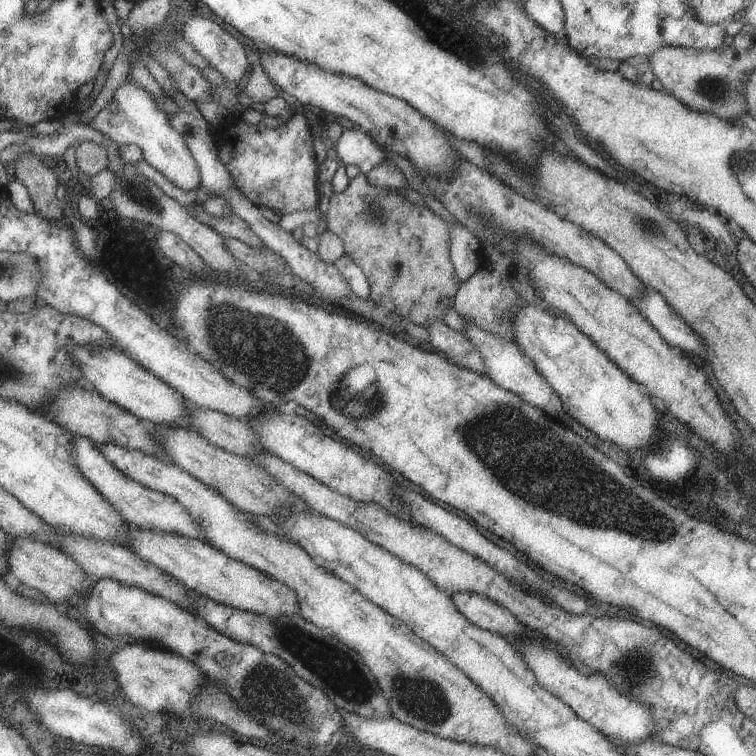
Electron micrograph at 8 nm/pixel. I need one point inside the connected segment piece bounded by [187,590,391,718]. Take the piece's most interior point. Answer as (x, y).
(324, 662)

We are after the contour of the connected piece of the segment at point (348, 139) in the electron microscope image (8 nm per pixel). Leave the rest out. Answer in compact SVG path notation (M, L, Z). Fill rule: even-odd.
M355 128L341 132L339 140L335 142L335 154L339 162L343 162L343 166L357 164L359 172L365 176L373 166L385 160L379 146L363 130L355 130Z

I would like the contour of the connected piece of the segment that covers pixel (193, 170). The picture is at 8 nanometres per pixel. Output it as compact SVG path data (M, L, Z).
M125 78L111 90L111 100L107 102L107 108L103 108L93 118L91 128L115 142L117 146L139 148L145 164L161 172L169 180L169 184L177 186L179 190L197 190L197 186L201 186L197 164L191 158L183 138L171 128L169 116L161 110L161 106L153 100L151 94L141 90L131 80Z

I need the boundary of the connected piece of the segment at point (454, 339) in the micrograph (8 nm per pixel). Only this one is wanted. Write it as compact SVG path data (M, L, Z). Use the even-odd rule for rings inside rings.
M443 320L429 322L425 326L425 330L429 332L429 348L431 350L437 350L449 362L453 362L461 368L467 368L467 370L487 376L487 368L483 364L483 358L479 356L477 348L473 348L473 344L469 344L465 334L445 326Z

